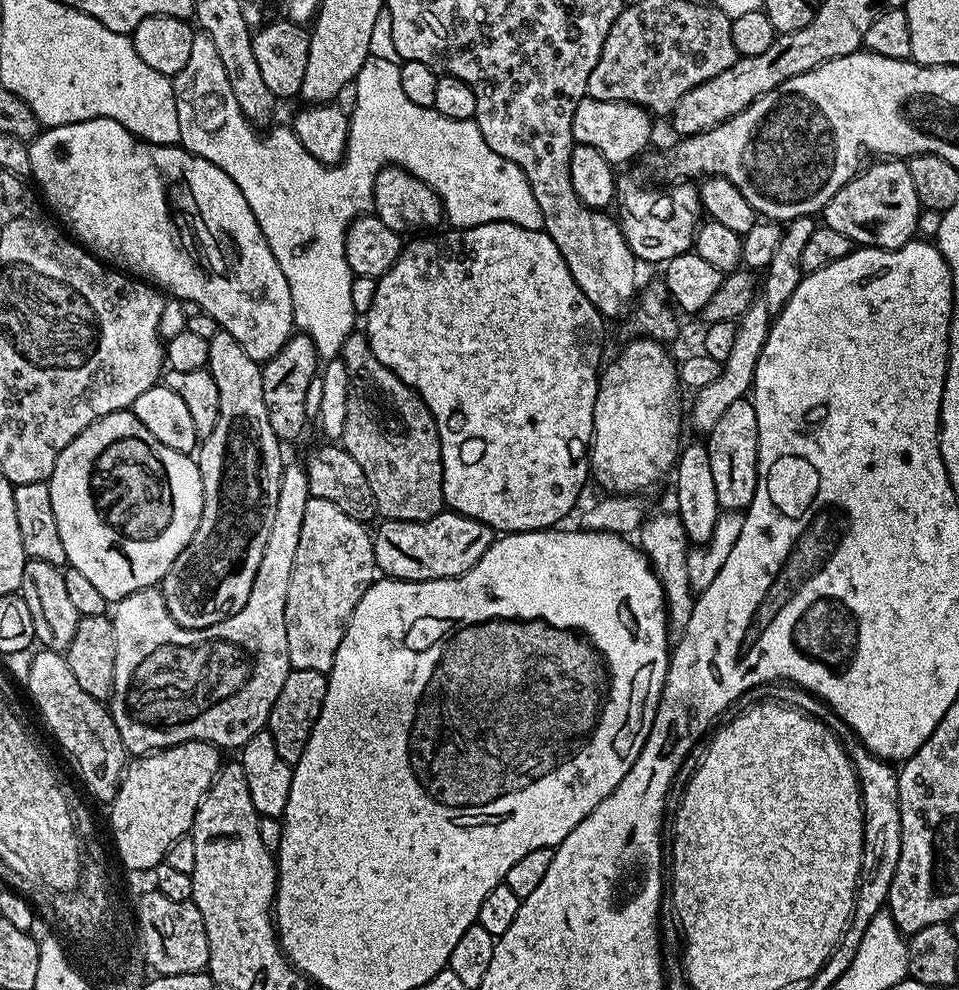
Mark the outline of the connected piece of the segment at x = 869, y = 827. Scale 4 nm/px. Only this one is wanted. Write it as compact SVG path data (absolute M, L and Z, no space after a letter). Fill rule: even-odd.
M843 722L837 723L834 731L840 737L846 754L856 771L856 781L860 784L860 795L864 801L864 847L868 852L864 858L864 888L860 888L860 908L856 908L856 921L852 923L852 932L844 936L840 948L848 948L848 940L862 942L862 934L866 934L866 926L874 918L874 914L885 911L890 894L890 886L894 882L894 874L898 870L898 854L902 850L902 814L898 798L898 772L889 761L876 756L856 736L855 730Z

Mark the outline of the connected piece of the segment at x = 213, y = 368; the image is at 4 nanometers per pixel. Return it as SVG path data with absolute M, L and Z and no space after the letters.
M219 330L214 334L212 340L208 342L207 369L214 378L215 384L218 385L218 423L214 425L214 430L210 430L208 436L203 437L202 443L198 448L198 463L202 474L202 482L204 483L202 518L198 522L198 530L194 534L194 538L188 544L188 549L182 554L178 554L178 558L172 563L170 570L165 574L162 581L164 608L174 618L174 622L178 622L183 628L209 628L218 622L222 622L228 616L233 616L238 610L242 610L242 606L246 606L246 602L250 598L250 590L254 586L256 571L262 562L264 547L270 538L270 526L274 522L274 510L278 502L280 479L284 473L284 465L286 463L285 457L280 457L282 441L280 437L274 434L274 430L270 426L270 418L266 414L266 398L262 394L262 368L258 361L250 358L250 354L246 354L246 350L242 350L240 343L229 332Z

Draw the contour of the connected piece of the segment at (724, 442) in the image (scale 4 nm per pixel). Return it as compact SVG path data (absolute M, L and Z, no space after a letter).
M751 399L736 400L718 418L718 426L707 433L710 471L714 473L714 487L718 489L718 502L724 510L746 510L758 486L758 414Z

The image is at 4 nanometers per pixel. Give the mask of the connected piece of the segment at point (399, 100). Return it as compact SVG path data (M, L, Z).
M196 35L186 66L182 66L180 73L172 80L178 106L180 144L185 152L193 152L198 158L218 166L232 179L234 186L242 190L246 206L250 206L278 266L282 266L282 274L286 274L295 327L311 338L317 357L324 362L339 357L346 338L357 327L358 313L350 299L353 275L344 257L344 236L353 220L373 211L375 178L381 168L402 166L410 175L435 189L444 204L444 216L451 227L473 228L479 224L489 224L492 220L517 224L526 230L541 230L544 227L542 210L538 210L538 202L534 202L534 190L530 190L526 174L522 174L512 160L502 158L502 154L494 154L494 150L486 146L475 119L455 120L438 114L435 108L414 106L414 102L402 94L400 64L386 62L385 59L369 55L354 82L358 86L358 102L348 121L348 149L339 164L330 165L318 162L318 158L311 156L302 142L298 142L291 127L269 127L265 136L256 133L259 131L246 119L242 110L238 110L234 90L230 90L230 78L226 78L226 70L222 70L222 62L218 59L218 50L208 36Z

